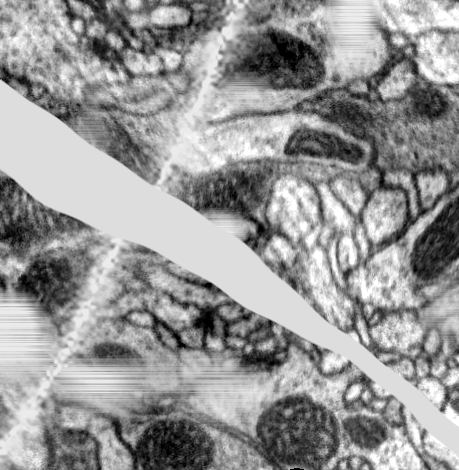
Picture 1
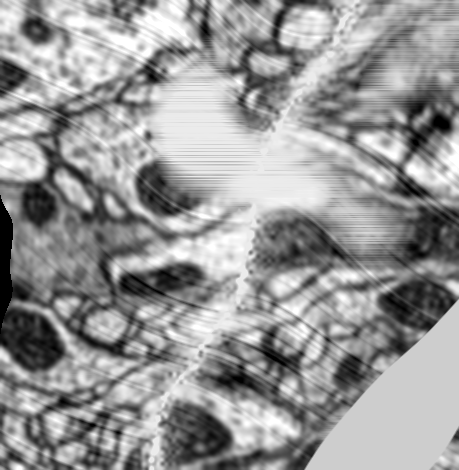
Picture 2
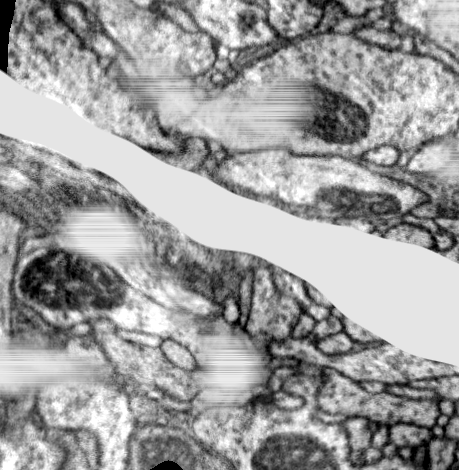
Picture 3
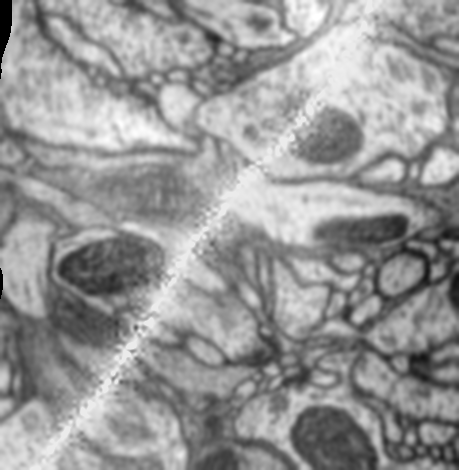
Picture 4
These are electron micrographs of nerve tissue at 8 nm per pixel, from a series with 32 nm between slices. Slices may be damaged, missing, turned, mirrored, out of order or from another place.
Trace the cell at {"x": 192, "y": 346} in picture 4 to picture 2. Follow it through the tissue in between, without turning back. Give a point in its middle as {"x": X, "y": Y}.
{"x": 315, "y": 348}

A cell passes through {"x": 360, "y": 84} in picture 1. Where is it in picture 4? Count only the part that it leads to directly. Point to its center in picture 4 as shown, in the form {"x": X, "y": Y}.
{"x": 388, "y": 172}

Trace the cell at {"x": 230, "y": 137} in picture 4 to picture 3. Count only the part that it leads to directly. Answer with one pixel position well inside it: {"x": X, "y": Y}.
{"x": 329, "y": 97}

